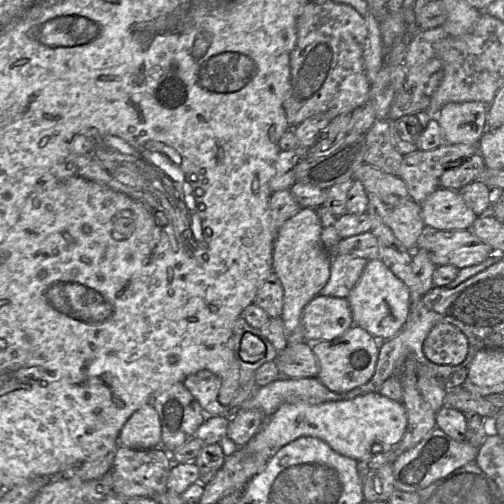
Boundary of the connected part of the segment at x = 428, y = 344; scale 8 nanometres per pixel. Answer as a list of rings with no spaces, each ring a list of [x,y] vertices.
[[[441,322],[429,332],[423,344],[427,359],[438,365],[458,365],[466,357],[468,339],[456,326]]]

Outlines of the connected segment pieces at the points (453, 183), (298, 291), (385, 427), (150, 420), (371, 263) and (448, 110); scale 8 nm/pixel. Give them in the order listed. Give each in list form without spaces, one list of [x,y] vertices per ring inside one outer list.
[[[478,152],[452,164],[454,165],[441,175],[439,187],[457,191],[464,185],[479,180],[486,168],[484,159]]]
[[[301,208],[298,213],[289,218],[277,231],[273,242],[273,272],[280,279],[283,294],[283,311],[279,317],[287,333],[288,342],[290,340],[304,340],[301,336],[301,317],[304,307],[317,295],[327,283],[330,277],[329,253],[321,241],[321,222],[314,208]]]
[[[370,392],[349,400],[321,404],[284,403],[242,447],[250,454],[263,454],[271,458],[284,445],[299,437],[310,436],[326,442],[337,453],[360,461],[396,448],[406,428],[407,413],[403,403],[379,392]]]
[[[152,402],[136,410],[119,433],[119,446],[149,449],[161,445],[161,424]]]
[[[381,259],[368,260],[355,286],[346,298],[355,325],[368,331],[378,340],[394,337],[404,326],[410,311],[410,290]]]
[[[481,102],[444,105],[435,119],[443,131],[445,144],[478,143],[486,131],[487,106]]]

